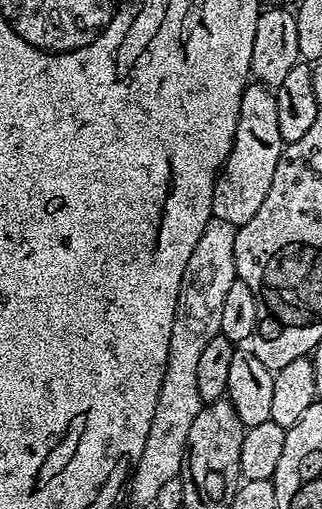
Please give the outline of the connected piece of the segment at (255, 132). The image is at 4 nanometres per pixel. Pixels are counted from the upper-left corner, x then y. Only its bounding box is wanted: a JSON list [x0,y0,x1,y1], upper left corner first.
[212,81,285,228]

